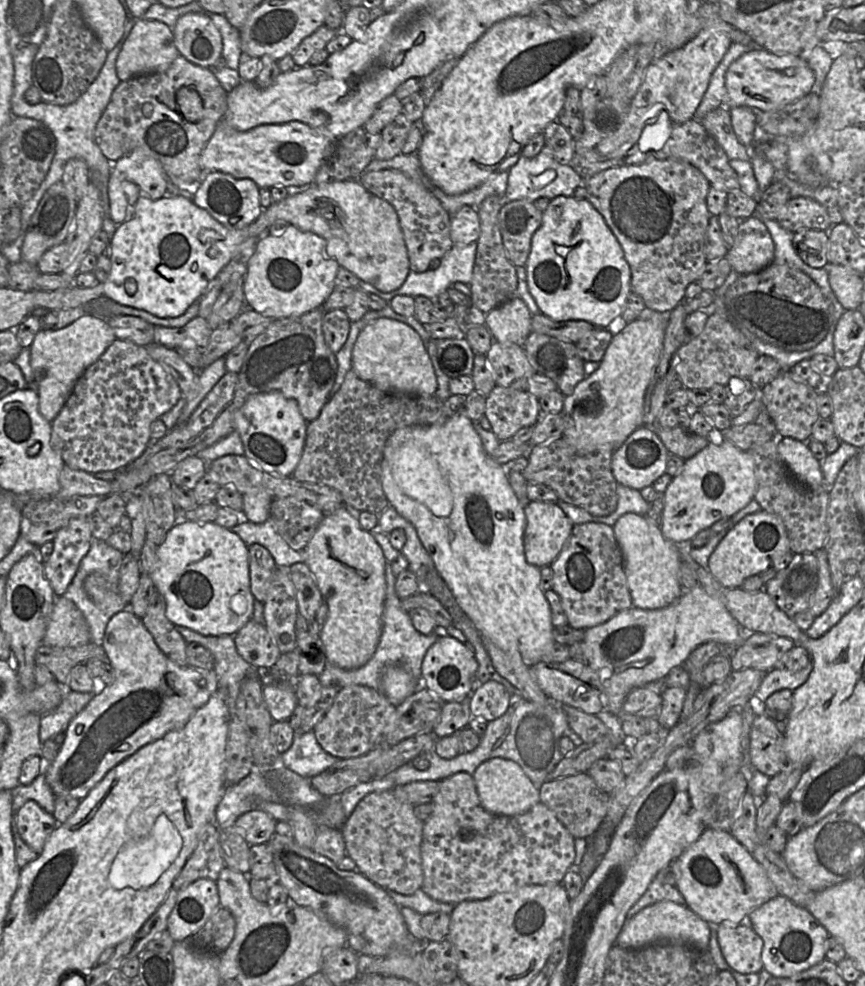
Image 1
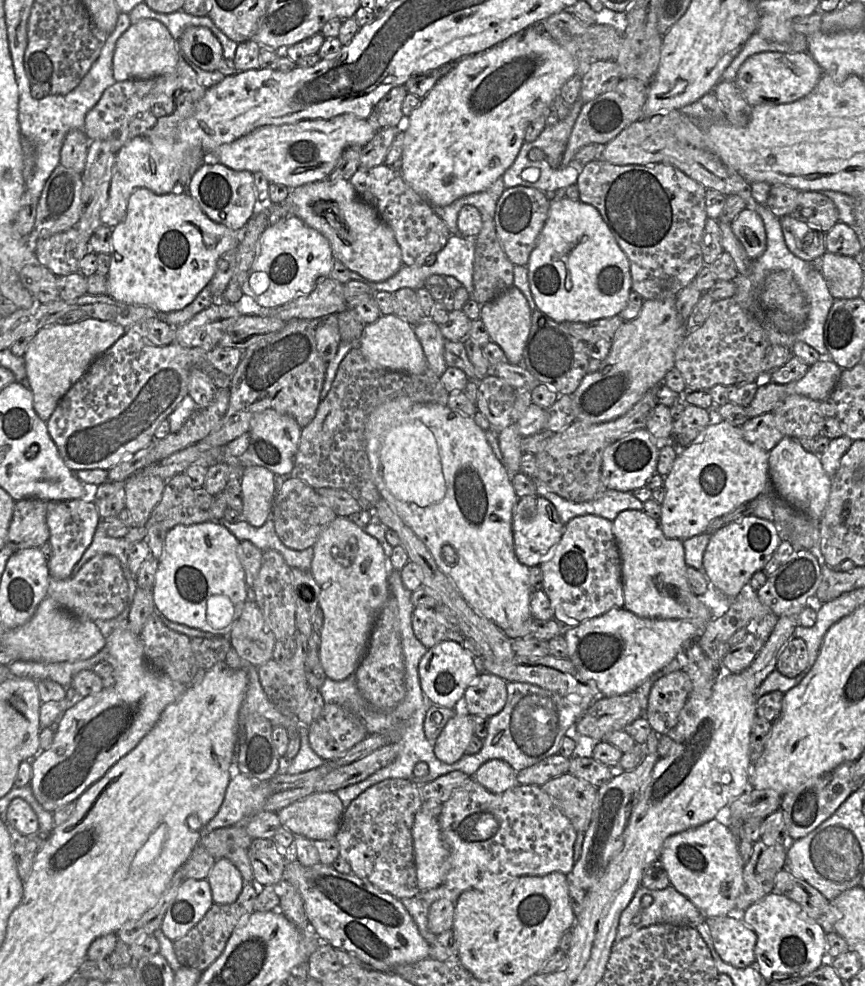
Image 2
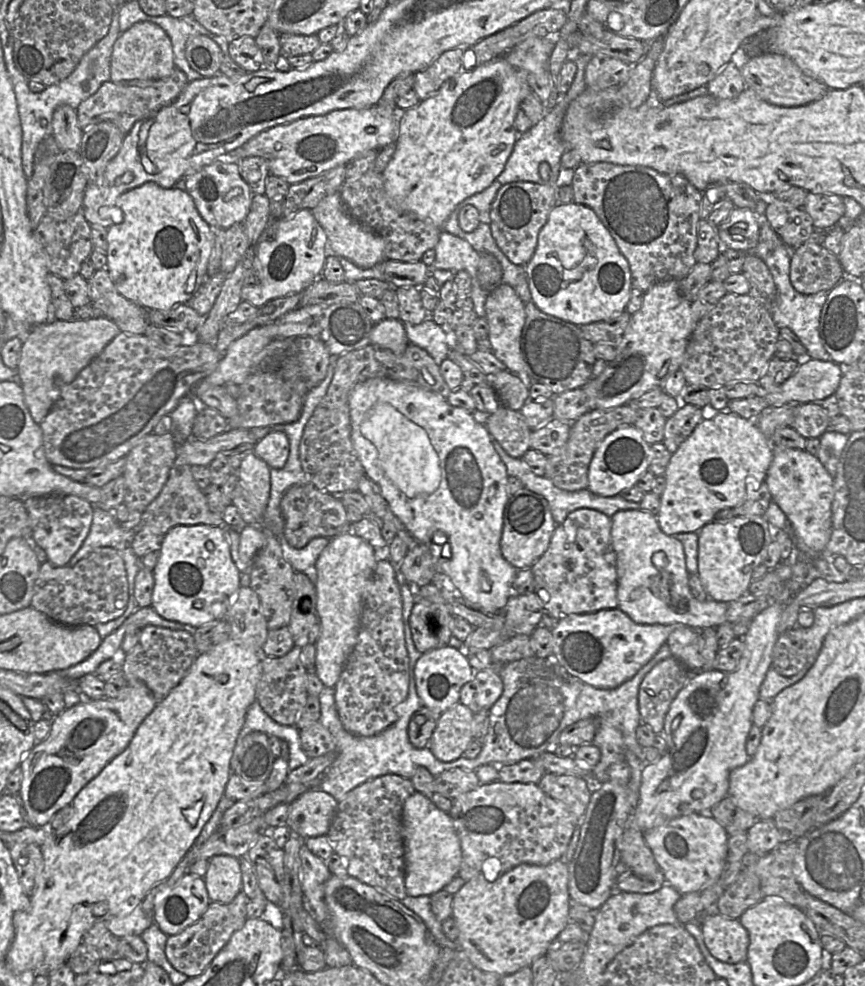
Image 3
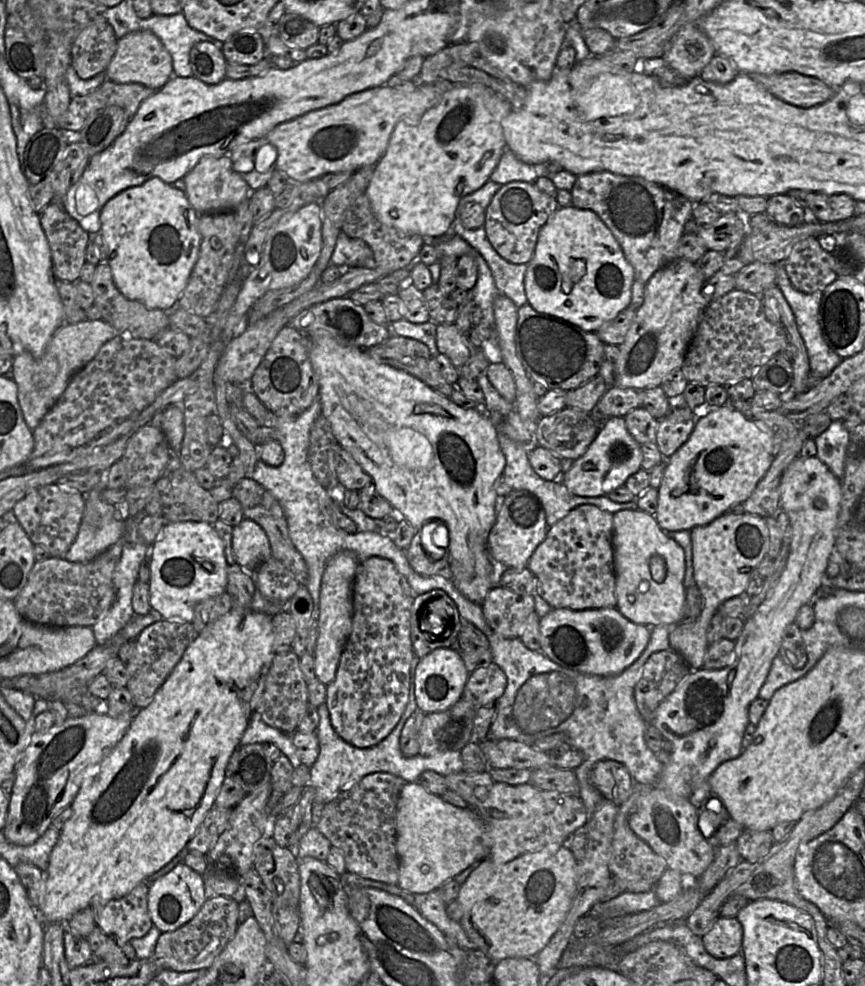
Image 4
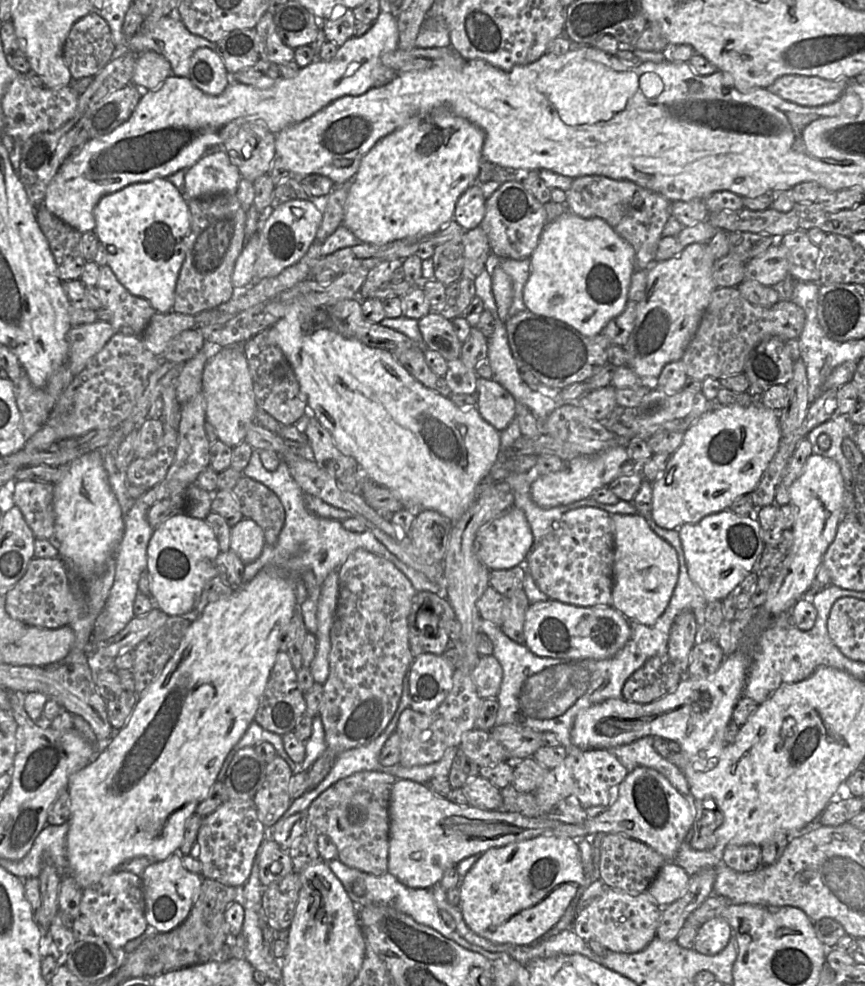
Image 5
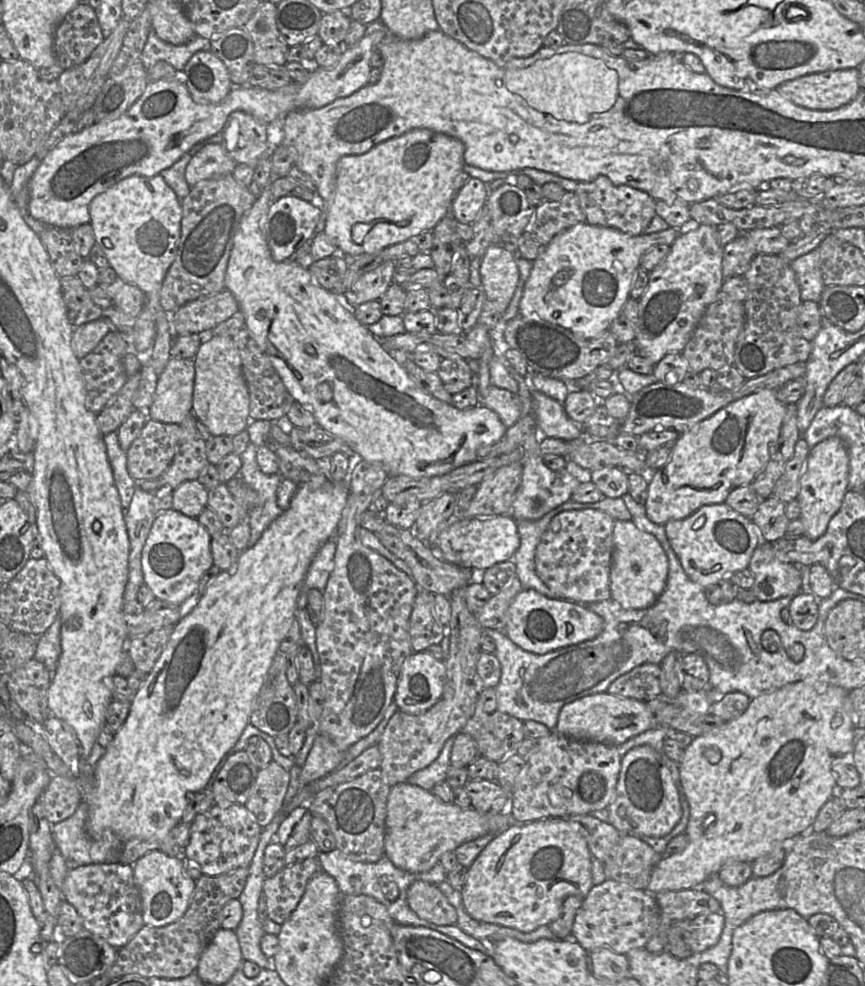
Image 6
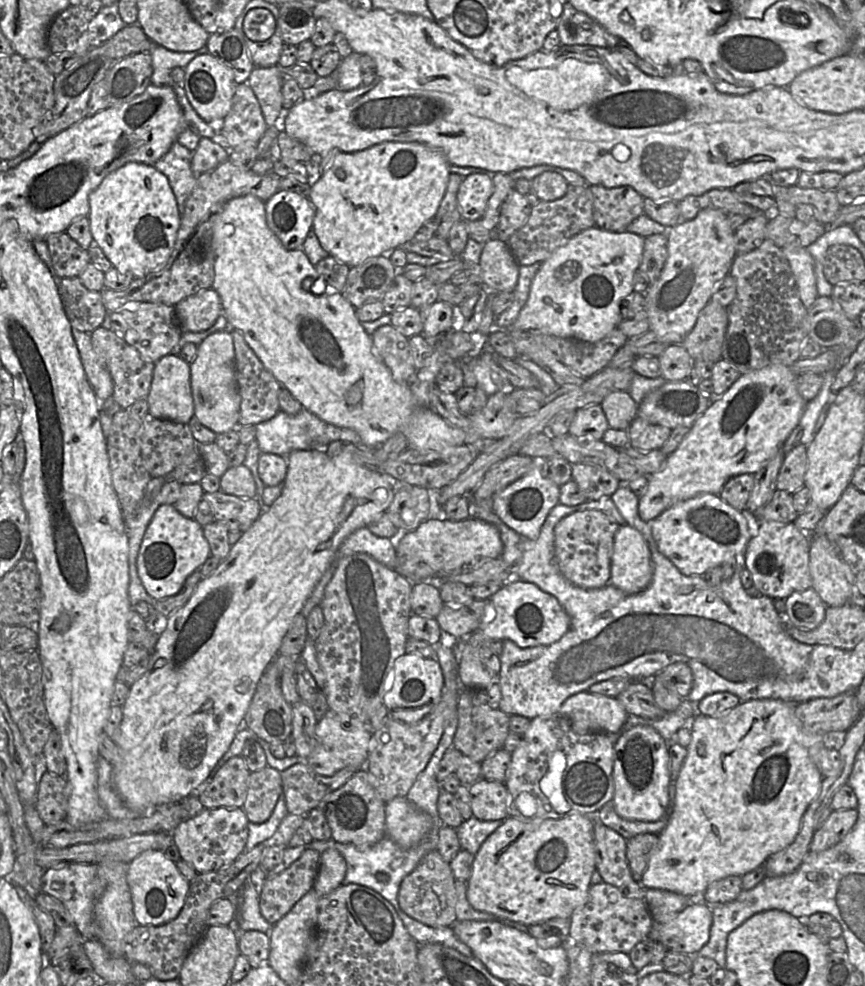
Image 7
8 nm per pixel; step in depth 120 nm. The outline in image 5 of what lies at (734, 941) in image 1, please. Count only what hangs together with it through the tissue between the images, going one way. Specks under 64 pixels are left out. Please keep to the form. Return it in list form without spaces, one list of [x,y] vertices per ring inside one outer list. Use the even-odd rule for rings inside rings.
[[[722,917],[704,922],[698,929],[693,949],[704,955],[715,955],[729,943],[731,926]]]

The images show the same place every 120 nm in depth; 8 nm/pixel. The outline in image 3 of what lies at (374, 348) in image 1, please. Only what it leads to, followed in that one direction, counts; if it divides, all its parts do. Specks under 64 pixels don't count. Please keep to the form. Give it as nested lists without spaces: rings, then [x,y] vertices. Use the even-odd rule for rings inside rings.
[[[385,317],[375,323],[370,331],[370,344],[389,349],[396,354],[405,351],[410,341],[400,319]]]

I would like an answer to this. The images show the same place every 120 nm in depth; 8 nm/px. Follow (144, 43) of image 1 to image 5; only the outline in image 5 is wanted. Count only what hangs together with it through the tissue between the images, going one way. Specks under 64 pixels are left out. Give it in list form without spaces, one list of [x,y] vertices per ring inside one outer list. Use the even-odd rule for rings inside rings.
[[[146,51],[139,54],[132,76],[132,83],[138,88],[157,89],[170,75],[169,61],[161,54]]]

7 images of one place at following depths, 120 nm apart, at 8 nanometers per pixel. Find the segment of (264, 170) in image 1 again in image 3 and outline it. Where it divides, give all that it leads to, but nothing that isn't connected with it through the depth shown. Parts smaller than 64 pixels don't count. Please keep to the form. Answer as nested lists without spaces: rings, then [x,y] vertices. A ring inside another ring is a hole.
[[[376,105],[367,109],[334,110],[326,115],[311,116],[267,129],[229,155],[237,161],[247,157],[263,158],[271,175],[285,179],[290,185],[296,184],[338,165],[345,165],[364,151],[396,143],[404,111],[396,106],[391,117],[384,117]]]

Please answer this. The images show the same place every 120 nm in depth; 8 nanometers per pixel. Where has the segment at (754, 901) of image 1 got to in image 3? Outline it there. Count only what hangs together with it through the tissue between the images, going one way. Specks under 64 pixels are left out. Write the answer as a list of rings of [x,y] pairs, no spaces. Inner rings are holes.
[[[710,810],[692,813],[643,832],[646,844],[669,883],[681,895],[713,884],[722,874],[728,854],[729,835],[711,816]]]

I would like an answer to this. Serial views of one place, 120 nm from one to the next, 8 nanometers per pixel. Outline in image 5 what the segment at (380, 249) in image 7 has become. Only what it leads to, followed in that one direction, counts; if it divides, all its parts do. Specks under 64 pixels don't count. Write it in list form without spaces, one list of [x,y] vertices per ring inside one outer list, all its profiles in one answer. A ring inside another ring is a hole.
[[[435,108],[423,118],[416,119],[412,123],[387,135],[378,141],[361,160],[359,170],[353,178],[353,183],[346,200],[342,225],[349,229],[360,243],[375,245],[384,245],[389,242],[413,237],[415,235],[433,234],[439,231],[444,225],[453,220],[458,198],[469,186],[477,182],[480,172],[480,163],[483,160],[482,149],[484,139],[485,135],[481,128],[465,118],[456,116],[447,108]]]

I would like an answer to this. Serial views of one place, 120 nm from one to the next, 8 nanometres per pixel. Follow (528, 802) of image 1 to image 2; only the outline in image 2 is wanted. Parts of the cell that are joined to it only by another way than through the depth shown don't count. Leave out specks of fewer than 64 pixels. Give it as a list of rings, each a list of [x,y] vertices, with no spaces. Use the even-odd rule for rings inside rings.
[[[491,759],[482,764],[473,777],[488,791],[498,794],[519,785],[516,774],[507,762]]]

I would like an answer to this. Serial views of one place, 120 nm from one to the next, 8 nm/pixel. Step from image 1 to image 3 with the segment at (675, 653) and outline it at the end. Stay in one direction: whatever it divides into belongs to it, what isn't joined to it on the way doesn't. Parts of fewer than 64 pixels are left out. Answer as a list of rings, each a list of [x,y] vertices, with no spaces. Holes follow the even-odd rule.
[[[618,607],[613,608],[613,609],[603,609],[603,610],[599,610],[597,612],[592,612],[592,613],[570,614],[566,617],[561,618],[560,620],[558,620],[558,623],[556,624],[556,626],[553,629],[551,629],[551,633],[554,638],[553,658],[561,666],[563,666],[570,675],[581,679],[583,682],[585,682],[591,686],[594,686],[596,688],[614,689],[614,688],[619,687],[621,684],[628,681],[632,677],[634,677],[636,675],[636,673],[657,654],[657,652],[659,651],[661,646],[663,644],[667,643],[668,637],[671,634],[671,632],[674,629],[682,627],[682,626],[685,626],[685,625],[681,624],[681,623],[673,623],[670,625],[637,624]]]

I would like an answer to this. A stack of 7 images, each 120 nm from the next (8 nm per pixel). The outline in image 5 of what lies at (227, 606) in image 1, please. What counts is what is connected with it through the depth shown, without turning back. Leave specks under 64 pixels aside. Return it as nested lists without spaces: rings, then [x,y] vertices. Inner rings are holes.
[[[173,514],[171,517],[169,517],[158,528],[154,529],[147,547],[147,570],[150,574],[150,590],[153,596],[153,605],[158,604],[158,608],[160,608],[169,616],[181,616],[186,613],[189,613],[190,611],[192,611],[192,609],[195,609],[205,584],[210,579],[219,575],[216,558],[220,552],[221,550],[219,542],[214,533],[214,530],[205,519],[194,518],[187,514]]]

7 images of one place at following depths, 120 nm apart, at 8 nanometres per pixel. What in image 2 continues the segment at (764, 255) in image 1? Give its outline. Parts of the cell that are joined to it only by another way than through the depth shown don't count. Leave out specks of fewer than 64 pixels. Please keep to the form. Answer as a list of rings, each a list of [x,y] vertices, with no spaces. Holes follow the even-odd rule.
[[[747,206],[730,223],[731,229],[751,260],[758,259],[766,250],[766,232],[759,214]]]

